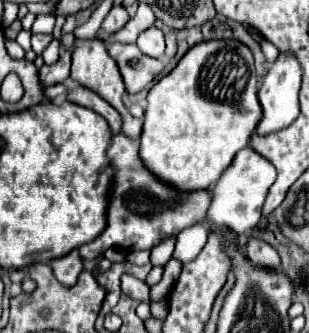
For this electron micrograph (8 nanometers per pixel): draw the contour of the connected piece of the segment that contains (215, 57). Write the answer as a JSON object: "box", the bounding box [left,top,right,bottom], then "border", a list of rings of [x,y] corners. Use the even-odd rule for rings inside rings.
{"box":[140,41,262,193],"border":[[[204,41],[194,45],[184,57],[182,61],[174,67],[174,71],[170,75],[166,75],[164,79],[160,79],[148,93],[148,107],[146,107],[146,115],[144,115],[144,127],[142,127],[142,135],[140,135],[140,161],[144,163],[146,169],[150,169],[150,173],[154,173],[154,177],[160,177],[162,183],[170,185],[172,189],[178,189],[180,193],[190,193],[190,191],[210,191],[214,187],[214,183],[218,181],[218,177],[224,173],[224,169],[228,169],[234,161],[234,155],[244,149],[250,141],[250,135],[254,133],[258,121],[262,117],[262,107],[258,101],[258,81],[256,81],[256,69],[254,69],[254,57],[250,53],[250,49],[246,49],[246,45],[242,45],[240,41]]]}

